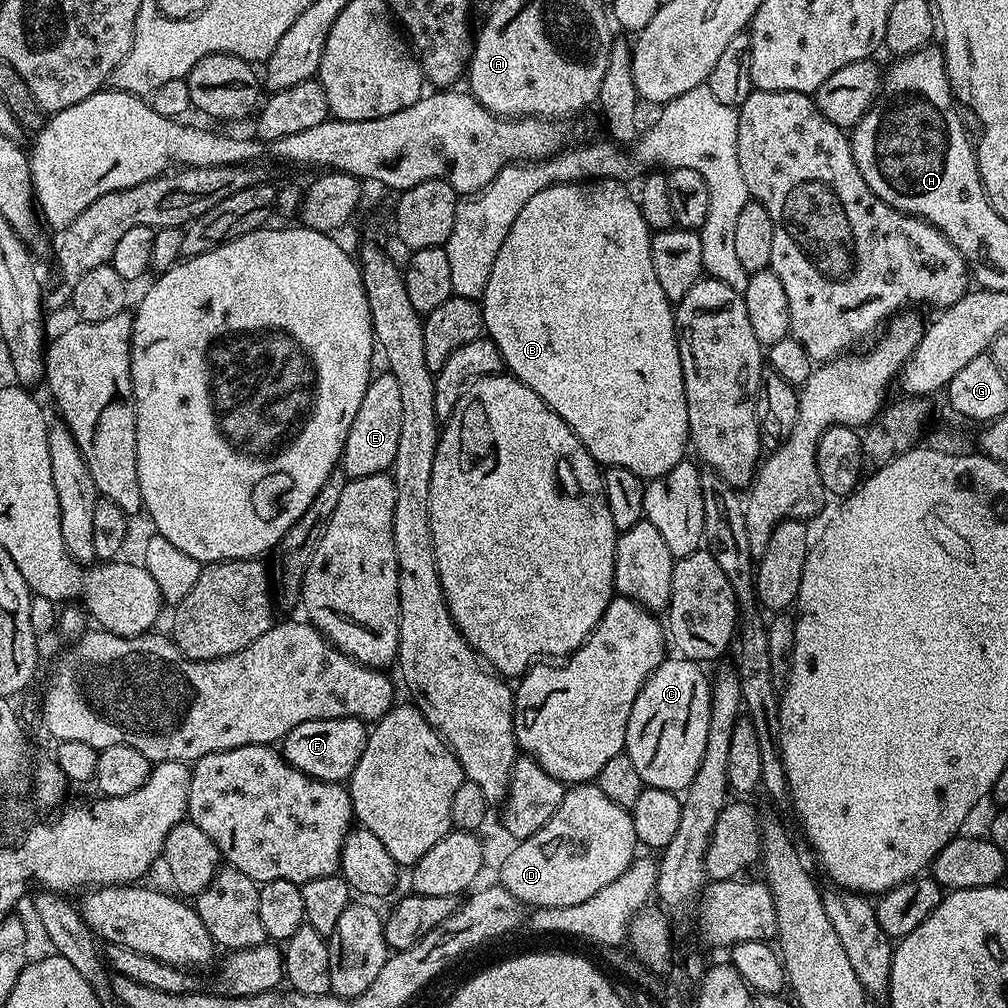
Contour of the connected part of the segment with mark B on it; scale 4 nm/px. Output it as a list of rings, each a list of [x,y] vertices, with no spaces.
[[[601,178],[595,182],[550,186],[549,188],[541,190],[538,194],[534,194],[534,198],[530,198],[530,202],[526,202],[526,206],[522,206],[522,214],[518,214],[518,218],[514,218],[514,226],[510,226],[510,234],[506,234],[506,242],[502,242],[502,250],[498,250],[498,258],[494,258],[494,266],[488,275],[486,290],[482,297],[484,332],[486,333],[487,339],[493,340],[498,346],[498,350],[504,359],[504,368],[507,369],[511,375],[515,376],[516,379],[521,380],[526,386],[530,386],[530,390],[534,390],[534,394],[538,394],[549,404],[554,410],[554,414],[558,414],[572,427],[576,437],[584,443],[584,448],[595,460],[597,460],[597,462],[601,465],[611,466],[613,468],[634,470],[634,474],[638,474],[642,478],[655,478],[662,474],[666,474],[676,463],[685,459],[686,449],[690,444],[690,437],[688,435],[688,407],[686,406],[686,394],[684,393],[682,362],[680,361],[680,351],[678,350],[678,342],[676,341],[676,317],[674,315],[674,308],[666,298],[666,294],[662,294],[662,285],[658,283],[658,278],[654,275],[654,262],[650,258],[652,238],[649,226],[644,220],[644,215],[640,213],[640,205],[634,199],[633,193],[631,196],[631,194],[619,184],[620,182],[621,181],[616,178]]]

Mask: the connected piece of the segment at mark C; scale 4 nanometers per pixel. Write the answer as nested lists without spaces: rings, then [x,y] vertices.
[[[666,658],[648,676],[626,726],[624,752],[634,762],[641,785],[683,793],[690,786],[702,754],[706,750],[706,734],[710,730],[712,689],[709,677],[699,663],[683,658]]]

